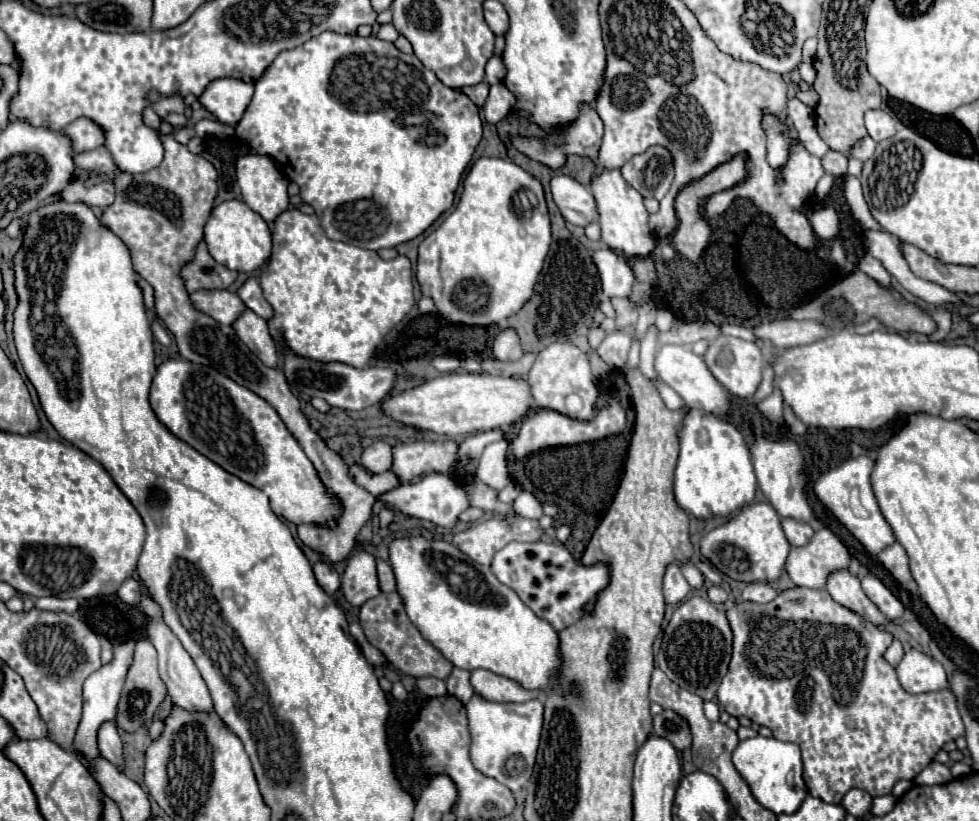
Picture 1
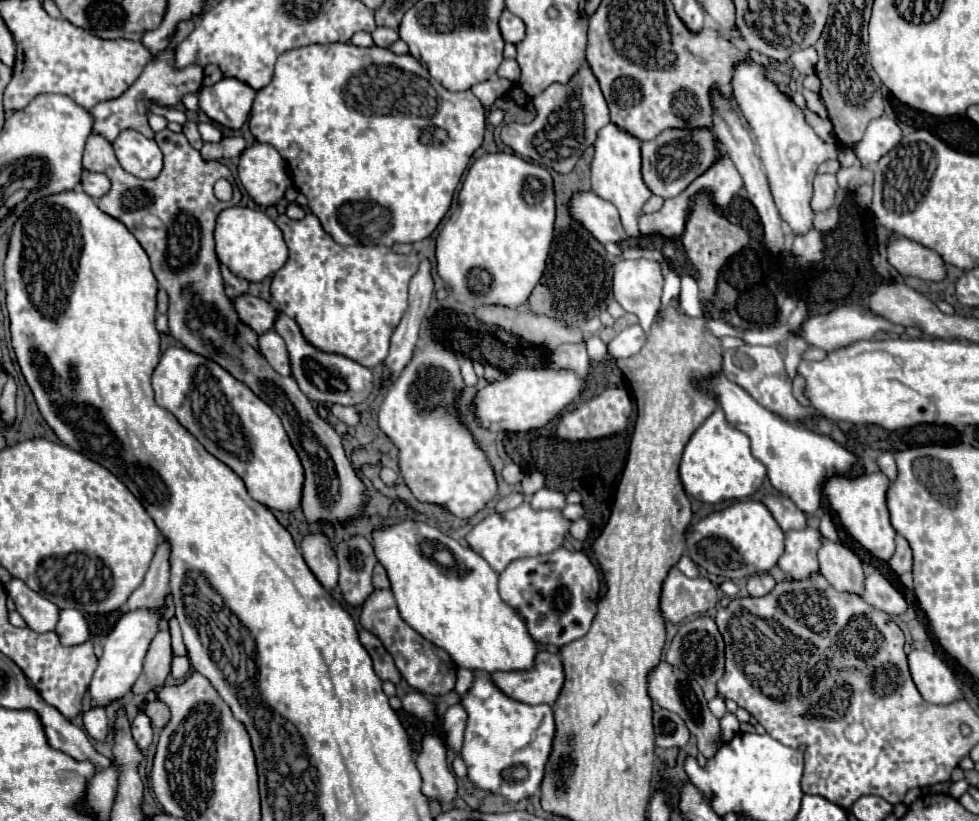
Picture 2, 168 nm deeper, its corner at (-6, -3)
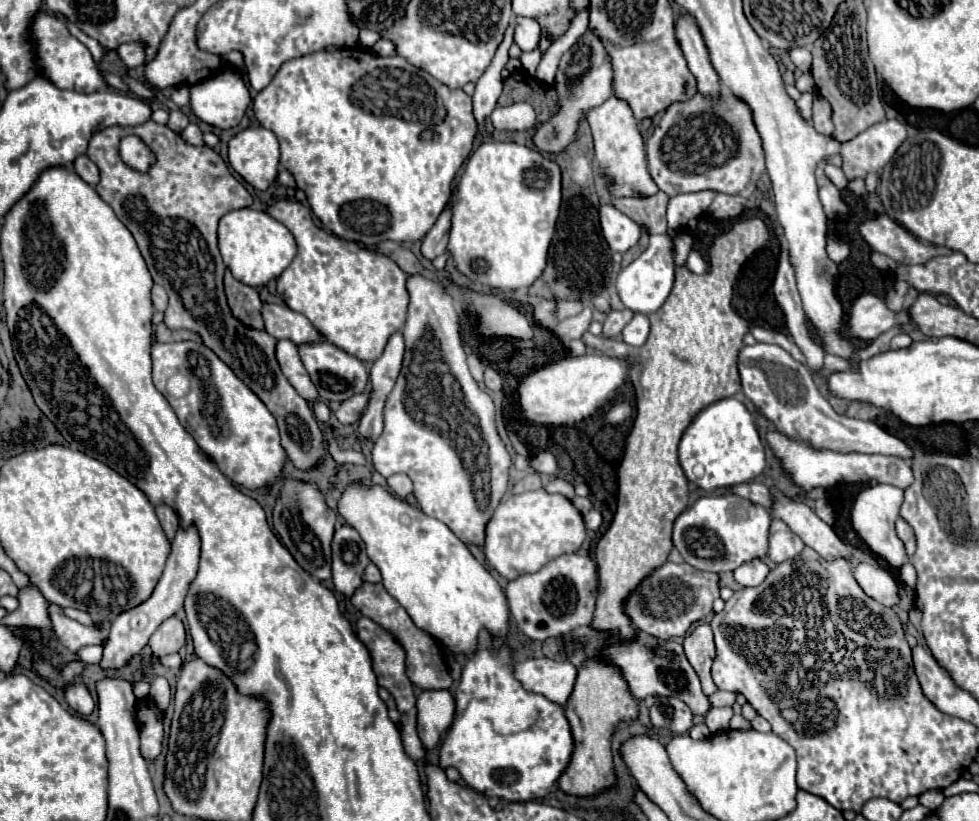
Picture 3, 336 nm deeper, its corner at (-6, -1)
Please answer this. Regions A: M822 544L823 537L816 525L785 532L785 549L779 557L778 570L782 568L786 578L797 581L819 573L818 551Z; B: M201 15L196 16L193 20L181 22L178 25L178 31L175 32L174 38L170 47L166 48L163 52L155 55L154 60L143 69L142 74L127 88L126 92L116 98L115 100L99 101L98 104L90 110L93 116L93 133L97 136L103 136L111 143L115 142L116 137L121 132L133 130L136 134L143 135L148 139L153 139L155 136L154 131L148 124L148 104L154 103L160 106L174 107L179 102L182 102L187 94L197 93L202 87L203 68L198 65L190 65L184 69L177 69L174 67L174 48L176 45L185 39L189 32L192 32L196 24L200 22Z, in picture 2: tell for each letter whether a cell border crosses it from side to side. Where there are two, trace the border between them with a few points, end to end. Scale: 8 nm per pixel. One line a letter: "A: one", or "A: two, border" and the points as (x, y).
A: one
B: one

